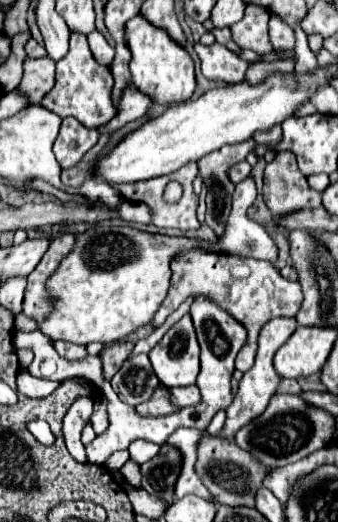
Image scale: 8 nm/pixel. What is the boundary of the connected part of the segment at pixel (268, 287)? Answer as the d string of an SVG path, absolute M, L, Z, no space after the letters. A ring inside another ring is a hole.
M190 251L172 261L172 279L170 291L164 303L160 305L154 325L160 327L170 313L174 313L184 299L188 297L210 297L220 309L230 313L248 329L248 341L242 347L235 360L235 369L244 373L252 367L258 347L258 333L260 329L274 317L294 317L302 305L302 289L298 283L286 281L280 271L268 261L254 261L244 257L232 255L218 255L218 253L204 253L204 251Z

